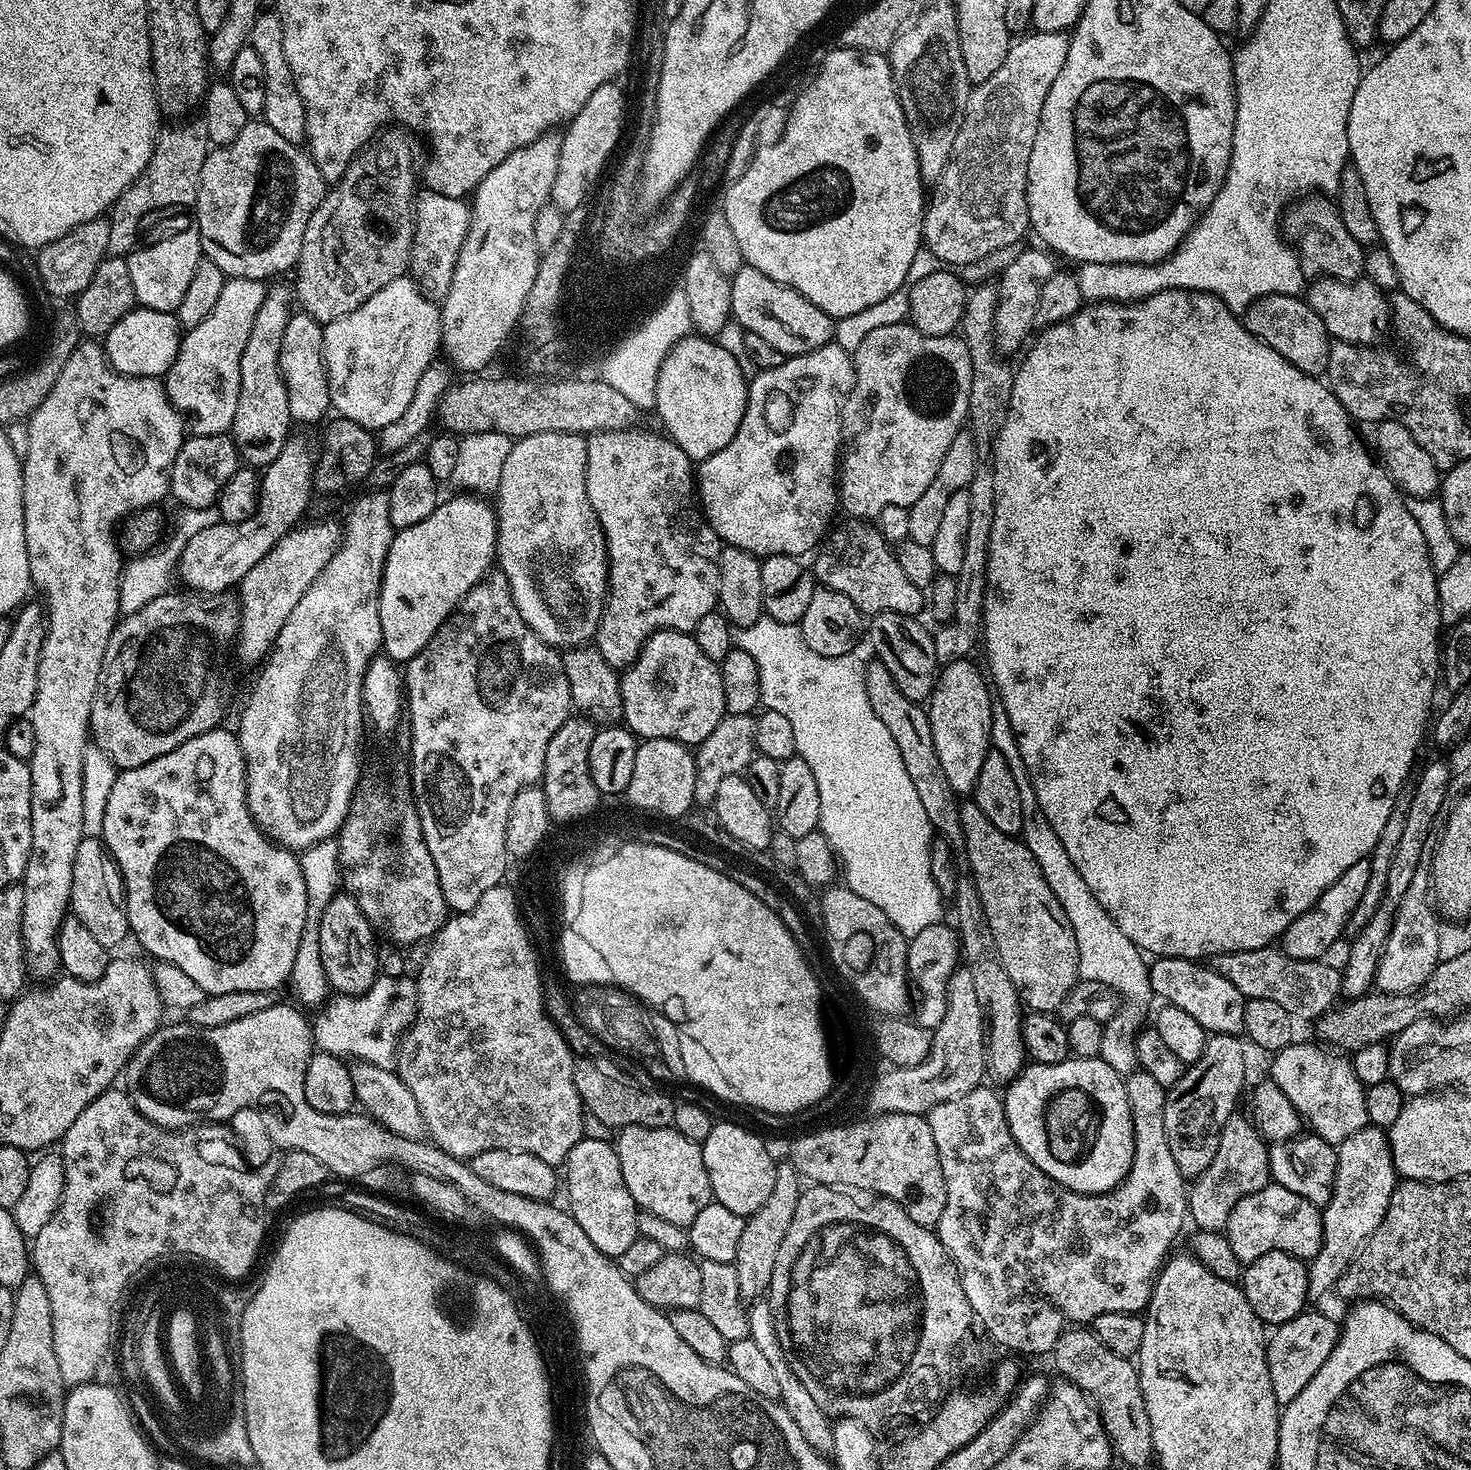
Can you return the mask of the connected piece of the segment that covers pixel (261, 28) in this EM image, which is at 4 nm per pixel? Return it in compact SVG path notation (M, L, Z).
M275 10L261 11L254 22L254 30L250 30L249 45L262 61L262 71L266 74L266 106L262 113L264 123L274 126L286 142L297 146L306 140L304 131L304 103L296 89L294 74L290 74L290 62L286 62L286 50L282 50L282 22Z

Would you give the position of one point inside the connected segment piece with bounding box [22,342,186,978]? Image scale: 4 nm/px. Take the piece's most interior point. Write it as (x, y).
(102, 446)

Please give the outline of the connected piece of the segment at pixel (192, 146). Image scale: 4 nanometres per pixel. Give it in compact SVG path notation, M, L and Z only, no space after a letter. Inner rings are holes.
M203 119L188 120L185 124L176 124L180 122L172 122L172 124L163 129L156 138L154 146L154 154L150 158L150 162L146 166L146 170L142 170L142 174L133 182L121 196L116 199L110 211L107 213L106 219L110 226L110 246L109 253L114 256L127 257L133 248L137 247L140 236L140 223L143 222L144 216L148 216L151 212L156 212L159 208L188 208L191 209L198 198L198 190L200 189L200 179L202 178L202 162L206 162L210 145L208 143L208 135L204 129Z

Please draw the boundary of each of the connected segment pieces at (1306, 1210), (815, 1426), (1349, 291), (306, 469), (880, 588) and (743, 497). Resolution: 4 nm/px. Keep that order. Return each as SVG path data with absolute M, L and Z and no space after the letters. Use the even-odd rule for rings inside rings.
M1269 1182L1262 1190L1246 1194L1246 1198L1230 1210L1226 1235L1244 1266L1271 1252L1285 1252L1311 1262L1322 1246L1322 1212L1317 1205L1302 1198L1302 1194L1294 1194L1294 1190L1286 1190L1286 1186Z
M757 1298L747 1305L747 1310L748 1335L762 1349L762 1354L766 1358L770 1358L770 1366L773 1367L774 1378L778 1382L780 1403L790 1414L790 1418L794 1418L794 1422L798 1422L798 1428L802 1430L802 1434L806 1434L806 1442L810 1442L821 1454L831 1453L834 1446L833 1421L828 1413L822 1410L822 1406L818 1406L818 1402L814 1402L814 1394L810 1394L810 1390L806 1390L802 1378L792 1369L791 1359L784 1351L784 1343L780 1341L780 1335L776 1329L776 1315L771 1303L767 1299Z
M1316 278L1307 285L1306 299L1308 305L1322 318L1329 337L1333 341L1341 340L1347 344L1372 346L1377 342L1380 331L1390 324L1390 306L1385 293L1381 292L1374 282L1366 278L1359 280L1329 280Z
M297 434L289 435L288 441L286 442L286 446L282 446L282 454L278 454L278 458L274 458L274 462L270 462L268 464L268 467L263 469L262 475L260 476L260 500L256 504L256 513L254 513L254 515L250 519L248 519L246 522L238 522L237 524L225 524L221 522L219 524L215 524L214 526L206 526L202 530L198 530L198 534L194 534L194 538L190 538L188 540L186 546L182 550L182 554L180 555L180 563L178 565L178 580L181 580L181 582L184 583L181 585L183 585L185 589L188 589L194 592L199 592L201 594L224 594L224 593L227 593L229 590L235 589L237 585L239 585L240 580L242 578L246 578L246 574L250 574L250 570L254 570L254 566L258 566L258 562L262 562L262 558L266 558L266 554L270 554L270 550L274 550L274 546L279 542L279 540L281 540L281 538L283 538L285 534L292 531L293 528L297 527L297 525L299 525L301 521L305 519L304 511L307 510L308 503L310 503L312 500L312 480L314 484L314 477L316 476L316 462L318 459L318 444L317 444L317 441L315 444L315 442L312 441L311 438L308 436L296 436L296 435Z
M852 518L841 528L833 527L815 553L814 575L821 585L846 594L861 614L893 612L919 617L926 608L925 593L898 566L896 553L880 529L860 518Z
M838 342L824 344L818 350L807 352L801 356L787 357L782 366L774 366L774 370L757 371L756 377L751 377L748 386L748 405L746 414L742 414L742 426L738 426L738 434L730 442L730 446L722 446L718 454L699 461L694 472L694 488L698 493L698 504L705 520L716 531L716 537L727 547L741 548L758 557L765 556L799 556L804 552L811 553L825 539L832 515L838 512L838 457L842 452L840 438L840 409L848 391L854 386L854 366L852 357Z

